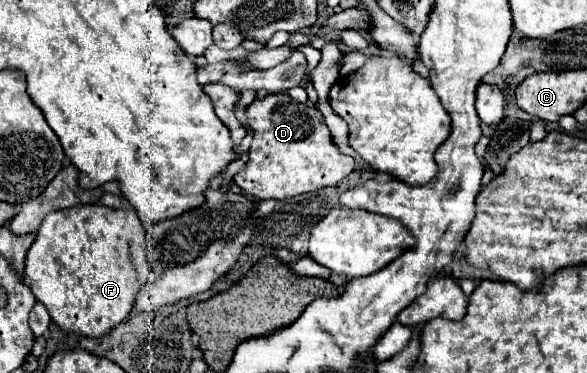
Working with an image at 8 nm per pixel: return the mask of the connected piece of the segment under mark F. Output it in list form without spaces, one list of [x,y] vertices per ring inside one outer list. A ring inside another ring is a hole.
[[[85,204],[51,212],[43,220],[37,238],[27,252],[23,276],[35,298],[45,304],[61,330],[87,338],[101,338],[129,318],[131,308],[135,306],[135,294],[139,294],[141,286],[155,280],[147,260],[147,230],[141,224],[139,214],[131,208],[115,210],[103,204]]]

